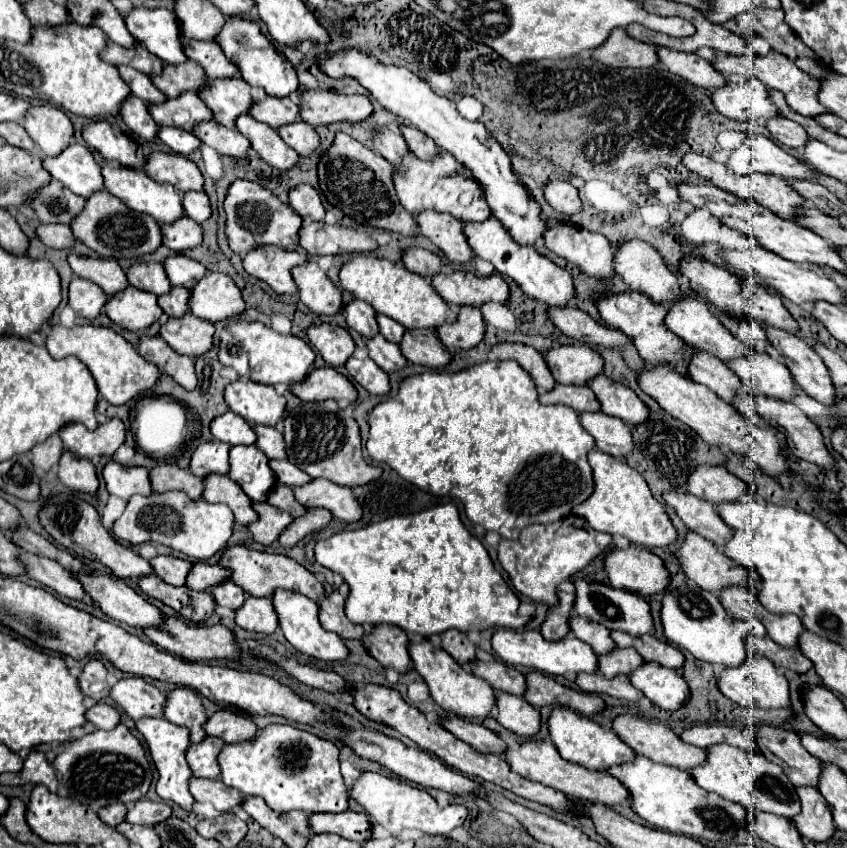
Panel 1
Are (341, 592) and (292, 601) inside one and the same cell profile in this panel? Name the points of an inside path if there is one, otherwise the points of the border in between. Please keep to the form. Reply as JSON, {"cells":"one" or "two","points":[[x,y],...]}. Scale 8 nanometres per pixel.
{"cells":"two","points":[[319,603],[319,621],[322,628],[337,634],[345,641]]}

